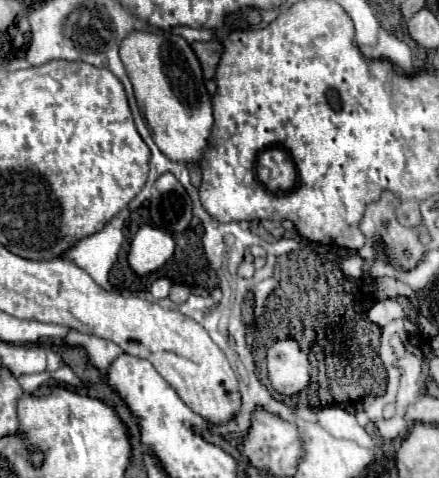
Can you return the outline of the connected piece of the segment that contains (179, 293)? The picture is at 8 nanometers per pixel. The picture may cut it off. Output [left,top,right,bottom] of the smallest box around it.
[168,283,190,303]

